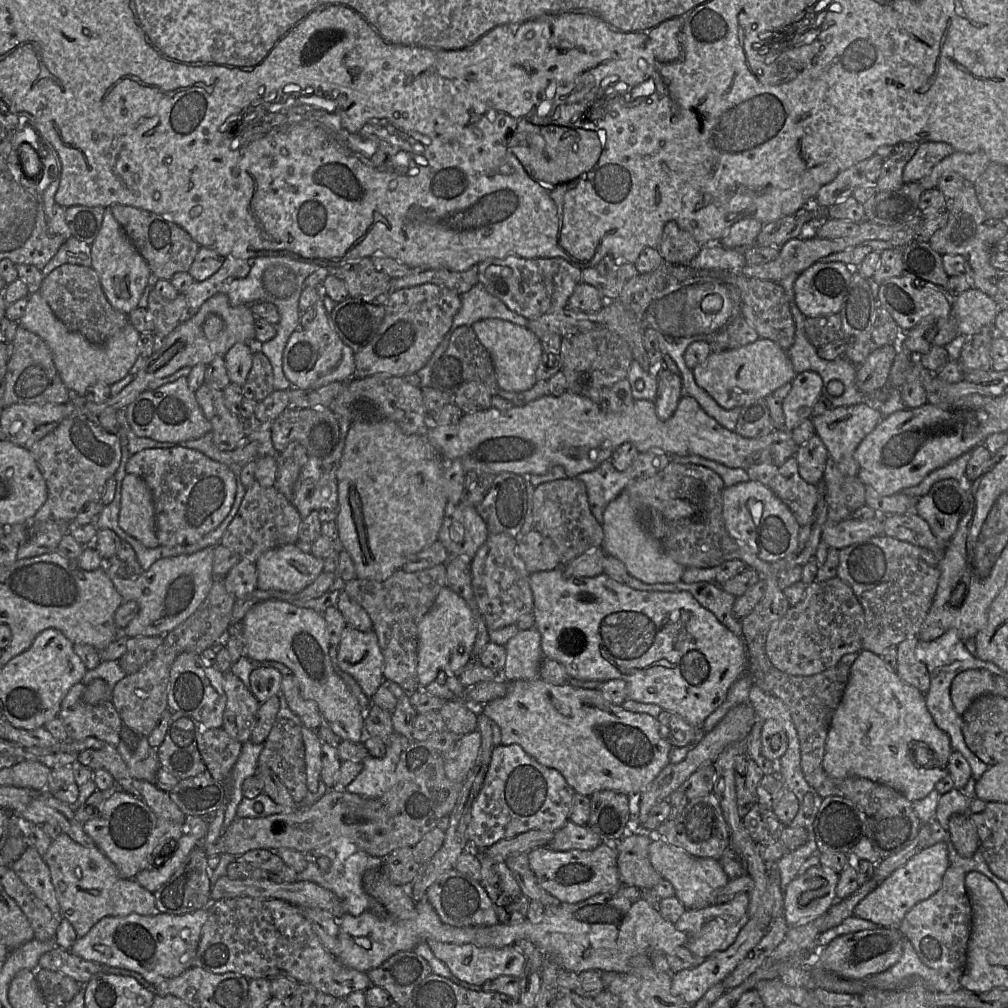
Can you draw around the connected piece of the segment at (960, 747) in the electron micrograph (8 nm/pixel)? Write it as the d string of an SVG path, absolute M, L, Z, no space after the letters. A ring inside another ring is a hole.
M949 629L937 639L925 642L919 641L916 648L916 656L923 661L930 676L930 687L925 694L926 707L933 718L936 726L948 734L953 750L957 750L967 760L971 767L972 778L977 782L981 776L990 768L982 762L966 745L962 733L962 716L959 715L952 704L950 697L951 683L956 675L969 669L986 669L1000 676L999 667L992 662L983 661L971 655L964 646L955 629Z

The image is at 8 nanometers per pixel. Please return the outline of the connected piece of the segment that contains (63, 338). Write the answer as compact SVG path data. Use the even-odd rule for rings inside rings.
M39 292L29 294L27 298L27 306L18 323L45 341L52 352L56 369L69 390L85 397L87 389L91 385L101 382L111 386L129 374L130 369L140 355L140 333L131 323L128 323L120 332L104 343L94 344L80 333L67 329L57 319Z

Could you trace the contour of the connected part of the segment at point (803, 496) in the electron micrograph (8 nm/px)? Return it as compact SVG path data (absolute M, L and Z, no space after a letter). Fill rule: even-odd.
M795 456L778 467L768 487L789 507L800 527L809 521L818 500L818 487L802 479Z

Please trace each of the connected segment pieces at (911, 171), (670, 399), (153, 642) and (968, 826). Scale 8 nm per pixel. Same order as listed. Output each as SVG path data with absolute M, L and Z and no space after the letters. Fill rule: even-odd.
M920 142L920 145L903 170L904 183L918 182L928 176L932 168L954 152L945 142Z
M666 368L660 371L657 378L656 414L660 420L665 421L673 415L683 396L682 378Z
M137 636L127 641L126 652L117 660L126 675L136 673L152 659L157 648L163 643L162 636Z
M953 814L948 822L950 841L960 856L970 858L979 849L981 841L970 816Z

